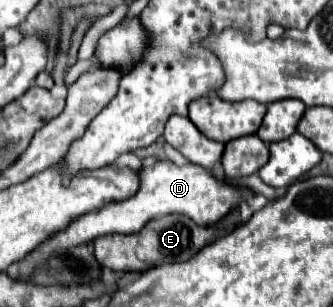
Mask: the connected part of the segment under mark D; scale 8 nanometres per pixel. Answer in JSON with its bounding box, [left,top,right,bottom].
[17,161,243,279]

